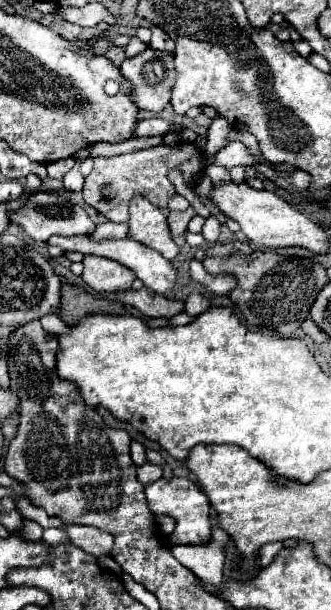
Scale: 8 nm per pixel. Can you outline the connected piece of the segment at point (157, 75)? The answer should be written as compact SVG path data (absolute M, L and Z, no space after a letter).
M146 48L138 56L124 60L120 72L132 82L132 100L138 110L158 114L170 104L170 92L176 82L172 54Z

